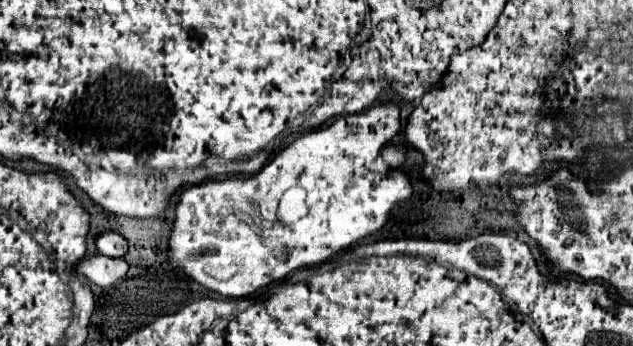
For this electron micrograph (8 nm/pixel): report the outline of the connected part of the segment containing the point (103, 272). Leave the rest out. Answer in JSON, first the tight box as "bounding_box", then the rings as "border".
{"bounding_box":[76,256,128,288],"border":[[[92,256],[92,258],[86,258],[82,260],[76,270],[78,274],[84,274],[90,282],[106,288],[106,286],[112,286],[116,284],[118,280],[126,278],[126,272],[128,272],[128,262],[122,260],[122,258],[108,258],[108,256]]]}

